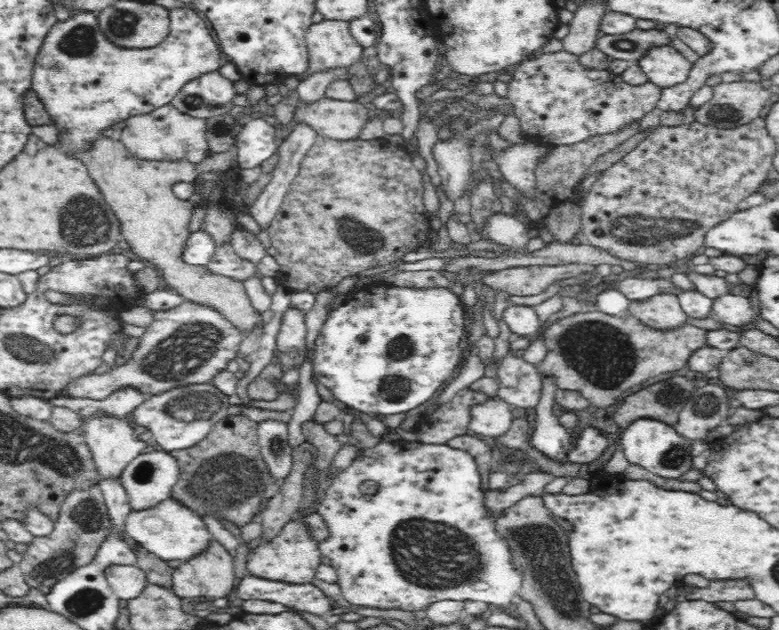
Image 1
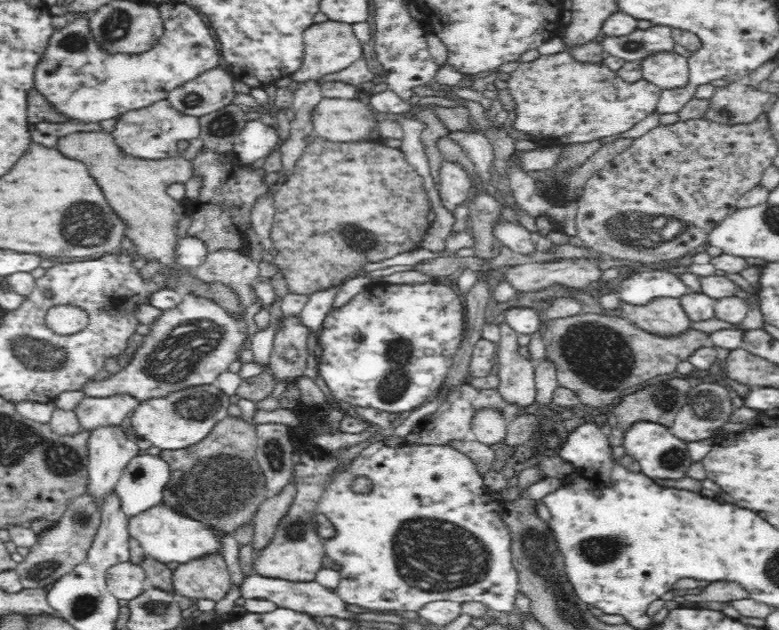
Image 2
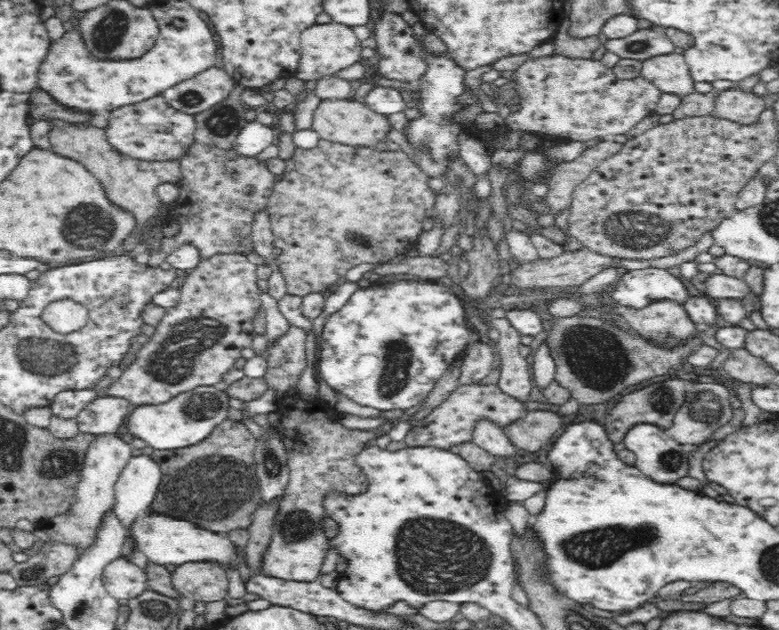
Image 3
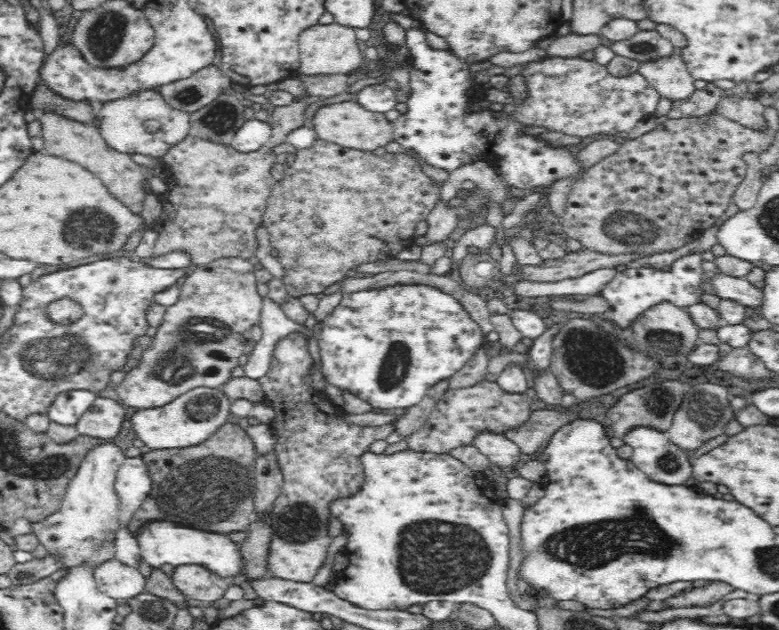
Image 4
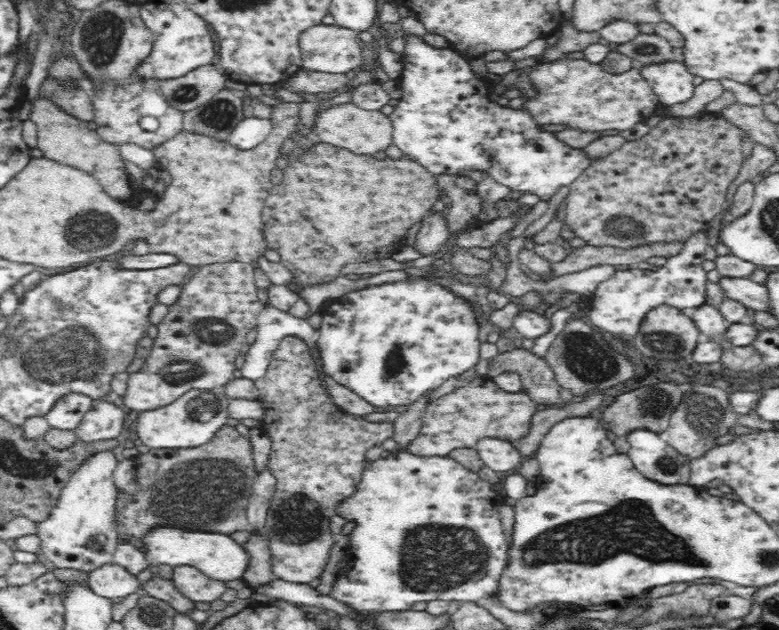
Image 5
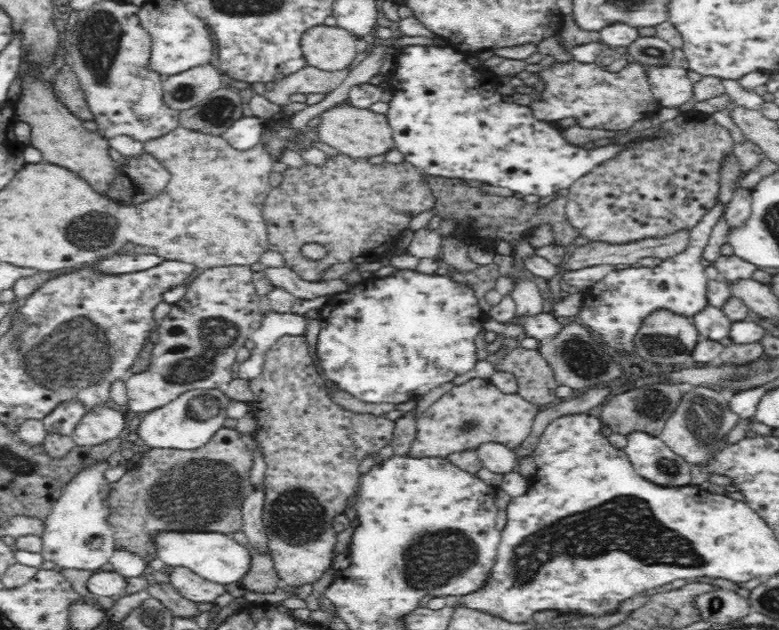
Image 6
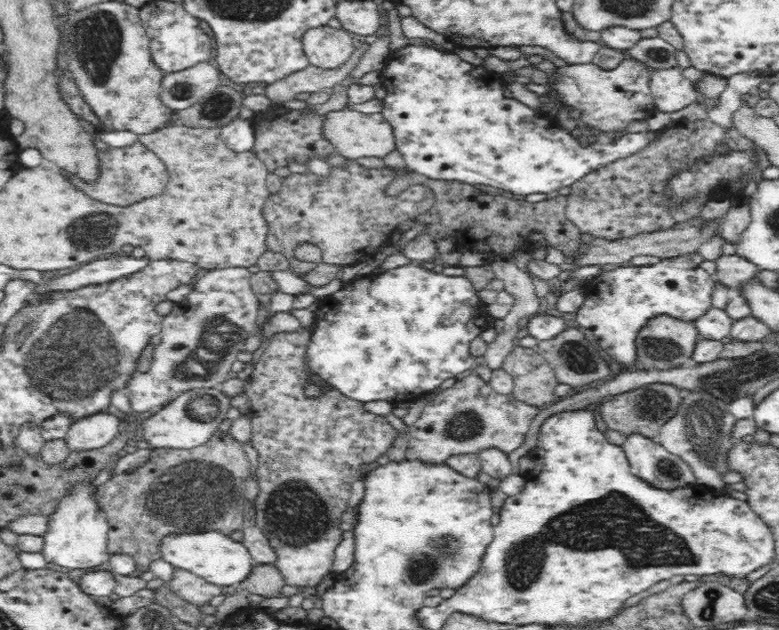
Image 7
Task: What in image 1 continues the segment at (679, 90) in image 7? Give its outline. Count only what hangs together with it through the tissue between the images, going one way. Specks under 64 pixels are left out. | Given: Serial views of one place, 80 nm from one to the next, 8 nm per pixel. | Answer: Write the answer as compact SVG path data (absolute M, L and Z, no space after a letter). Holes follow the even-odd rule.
M659 46L651 48L638 65L649 82L663 90L684 84L689 77L690 62L674 47Z

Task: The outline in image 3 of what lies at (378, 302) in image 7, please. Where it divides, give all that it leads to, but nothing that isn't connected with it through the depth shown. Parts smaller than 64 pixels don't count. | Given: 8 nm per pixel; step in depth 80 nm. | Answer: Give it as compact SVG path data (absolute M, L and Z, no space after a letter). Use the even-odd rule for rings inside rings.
M396 282L382 288L356 290L338 312L327 318L322 328L318 366L321 376L334 391L342 392L359 405L379 411L416 408L437 380L454 372L468 350L480 342L480 332L468 320L466 306L448 291L432 282Z

